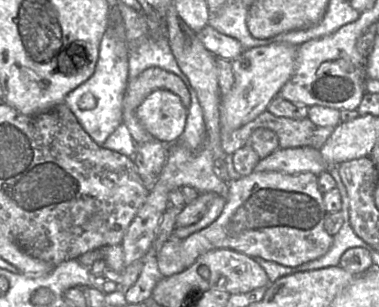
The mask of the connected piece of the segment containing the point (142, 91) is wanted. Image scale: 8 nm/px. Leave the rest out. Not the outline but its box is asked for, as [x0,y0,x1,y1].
[123,67,190,113]

